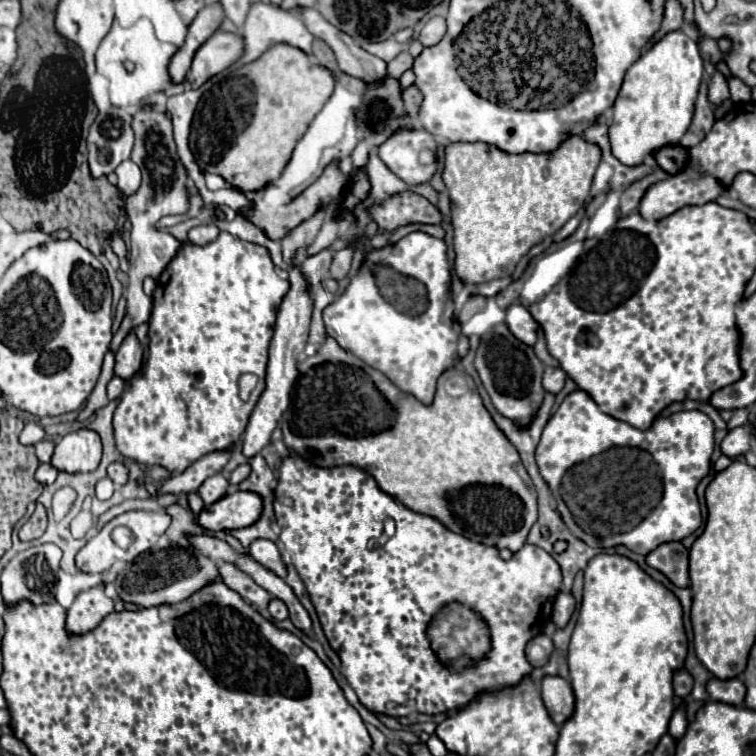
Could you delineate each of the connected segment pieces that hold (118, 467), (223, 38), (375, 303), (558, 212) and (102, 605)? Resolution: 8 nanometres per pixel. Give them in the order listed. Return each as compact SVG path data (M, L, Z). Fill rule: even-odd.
M113 462L107 466L107 476L113 480L115 486L121 486L127 482L127 468L123 462Z
M217 30L195 52L191 70L187 72L187 82L191 84L191 88L199 88L211 76L235 64L241 56L243 56L243 38L231 32Z
M411 232L397 244L369 250L357 276L353 276L347 290L329 304L329 316L323 316L327 334L335 338L341 348L353 352L371 368L383 372L399 390L413 394L423 404L433 402L435 382L441 372L457 366L469 352L469 340L461 334L461 326L453 320L453 306L449 306L451 268L445 252L445 242L425 232ZM377 264L389 266L379 266L375 270L375 284L373 268Z
M571 136L555 152L549 154L507 154L483 142L449 144L445 148L443 180L451 196L451 224L455 246L455 274L463 284L483 284L495 278L513 274L517 262L547 236L555 236L563 224L579 212L589 196L593 174L597 170L601 150L585 142L581 136Z
M93 586L77 596L67 610L67 630L71 634L85 634L93 630L107 614L113 612L113 600L105 596L105 586Z

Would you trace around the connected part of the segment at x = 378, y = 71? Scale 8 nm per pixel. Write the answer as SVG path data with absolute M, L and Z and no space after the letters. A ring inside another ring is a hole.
M315 8L301 10L301 18L313 36L325 40L331 46L343 72L361 78L367 84L373 80L383 80L387 76L387 64L383 60L359 48L349 34L343 34L339 28L331 26Z

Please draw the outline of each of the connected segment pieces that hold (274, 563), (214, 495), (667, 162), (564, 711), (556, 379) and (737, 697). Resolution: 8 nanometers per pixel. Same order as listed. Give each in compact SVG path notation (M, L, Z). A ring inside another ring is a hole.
M255 540L249 544L249 554L263 566L267 566L269 570L273 570L275 574L279 574L281 578L285 578L287 570L285 570L285 564L281 560L281 554L279 554L279 548L275 542L271 540Z
M215 474L211 478L207 478L201 488L199 488L199 496L203 498L203 502L209 506L213 502L217 502L219 498L223 498L227 494L227 488L229 488L229 480L221 474Z
M665 146L655 152L655 160L667 174L679 174L687 164L687 150L681 146Z
M545 676L541 680L541 696L545 708L555 724L563 724L575 710L575 696L571 684L561 676Z
M545 368L545 376L543 376L543 388L547 390L547 392L553 392L553 394L557 394L561 388L563 388L563 384L565 384L565 372L561 370L561 368Z
M711 678L707 684L707 692L711 700L727 702L731 706L743 706L745 702L745 684L739 678L731 678L731 680Z

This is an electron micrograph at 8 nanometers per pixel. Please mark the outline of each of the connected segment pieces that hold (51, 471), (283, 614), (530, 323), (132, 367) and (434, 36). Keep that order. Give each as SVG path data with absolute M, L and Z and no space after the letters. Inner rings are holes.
M41 464L41 466L37 468L35 478L37 478L43 486L49 486L51 482L55 482L55 478L57 478L57 470L55 470L51 464Z
M273 598L273 600L271 600L271 604L269 604L269 612L271 612L271 616L273 616L275 620L285 620L285 618L289 616L287 606L285 606L283 602L279 602L279 598Z
M511 304L507 308L507 326L515 334L515 338L519 338L523 344L535 346L539 324L535 322L535 318L529 314L529 310L525 306Z
M131 332L115 352L115 374L123 380L129 380L141 368L141 360L143 360L141 342L137 334Z
M433 16L423 28L421 28L421 34L419 34L419 42L423 46L433 46L437 44L445 34L445 18L443 16Z

